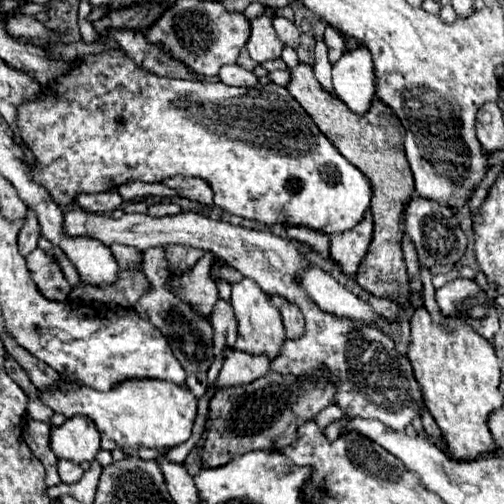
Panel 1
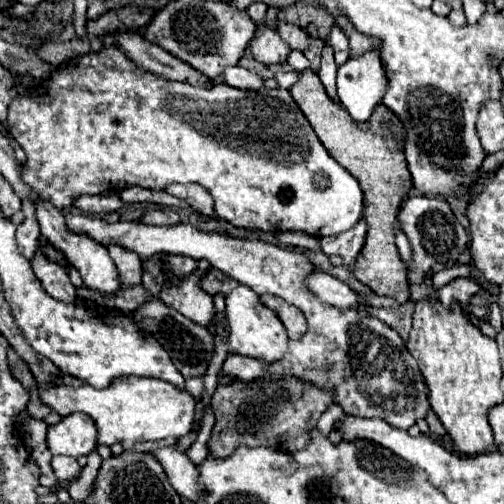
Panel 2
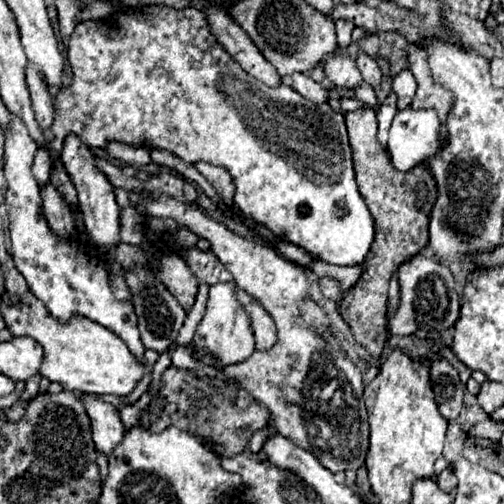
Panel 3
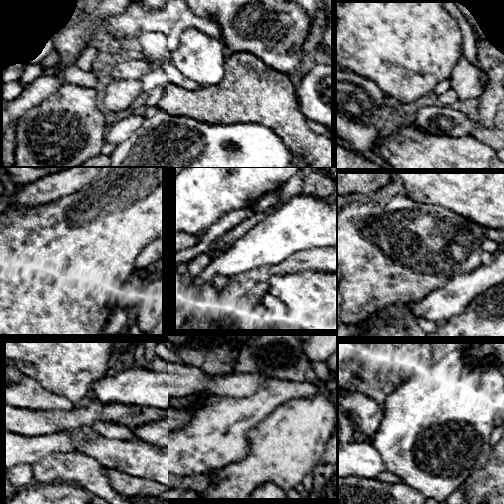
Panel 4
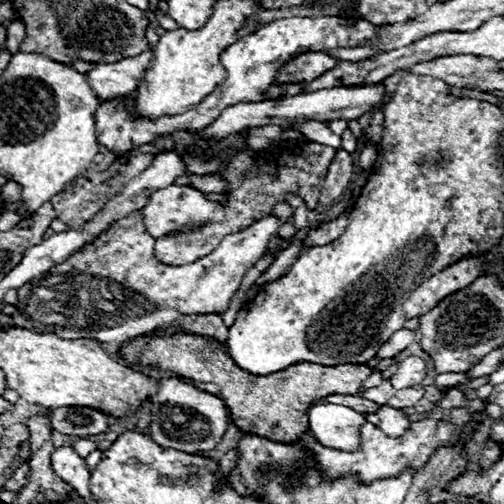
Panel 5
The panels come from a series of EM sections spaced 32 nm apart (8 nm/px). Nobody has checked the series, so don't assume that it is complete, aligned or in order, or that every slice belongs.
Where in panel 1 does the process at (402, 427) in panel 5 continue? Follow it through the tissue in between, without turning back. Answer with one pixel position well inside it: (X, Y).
(335, 42)

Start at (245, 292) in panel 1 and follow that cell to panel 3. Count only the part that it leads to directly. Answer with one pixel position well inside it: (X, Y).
(224, 334)

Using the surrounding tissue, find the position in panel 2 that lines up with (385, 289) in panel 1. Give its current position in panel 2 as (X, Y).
(386, 286)

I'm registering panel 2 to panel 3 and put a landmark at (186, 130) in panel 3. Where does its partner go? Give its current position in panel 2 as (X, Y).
(147, 161)

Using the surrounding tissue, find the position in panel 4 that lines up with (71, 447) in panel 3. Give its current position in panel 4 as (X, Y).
(369, 501)

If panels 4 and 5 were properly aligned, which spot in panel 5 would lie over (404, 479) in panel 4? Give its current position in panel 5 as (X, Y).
(57, 67)

